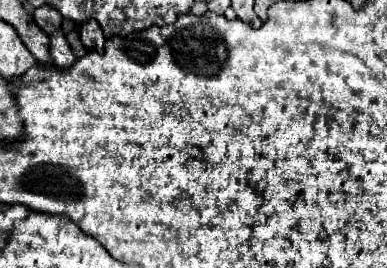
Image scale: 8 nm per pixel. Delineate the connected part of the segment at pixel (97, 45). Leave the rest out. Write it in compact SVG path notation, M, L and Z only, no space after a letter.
M88 20L80 26L80 40L82 44L86 46L86 50L94 50L94 52L104 52L104 34L102 34L102 28L96 20Z

